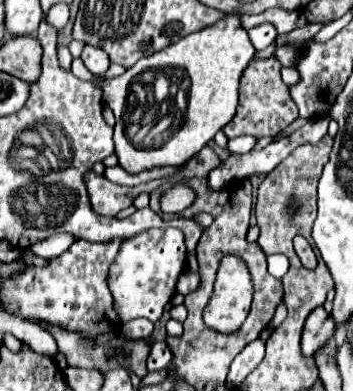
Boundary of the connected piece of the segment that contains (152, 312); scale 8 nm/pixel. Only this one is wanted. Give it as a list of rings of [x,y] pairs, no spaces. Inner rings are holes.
[[[149,229],[137,237],[125,239],[117,259],[109,269],[109,289],[115,299],[115,309],[123,323],[145,317],[149,321],[157,321],[163,313],[163,307],[175,295],[177,279],[187,269],[187,249],[183,241],[183,233],[179,229]]]

